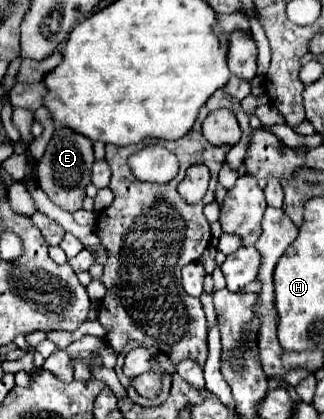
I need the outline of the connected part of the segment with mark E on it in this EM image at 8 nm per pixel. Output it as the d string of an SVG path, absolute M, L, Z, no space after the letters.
M56 127L54 135L46 147L46 153L36 163L36 183L50 197L52 203L74 213L74 211L82 209L82 201L84 201L82 197L86 197L84 189L90 183L92 165L94 165L92 141L88 137L76 133L70 127Z

